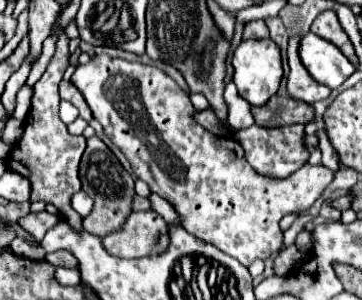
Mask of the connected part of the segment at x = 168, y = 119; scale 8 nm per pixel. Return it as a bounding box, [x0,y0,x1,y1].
[72,55,334,267]

